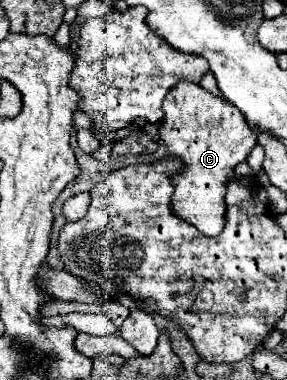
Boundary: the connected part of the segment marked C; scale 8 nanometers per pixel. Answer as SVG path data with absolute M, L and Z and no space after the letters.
M181 79L167 93L163 111L165 119L159 125L159 135L167 145L167 153L181 157L185 163L183 173L175 177L173 213L195 225L203 235L219 235L225 225L225 183L233 179L235 165L245 161L257 145L261 129L251 127L235 105L189 79Z

